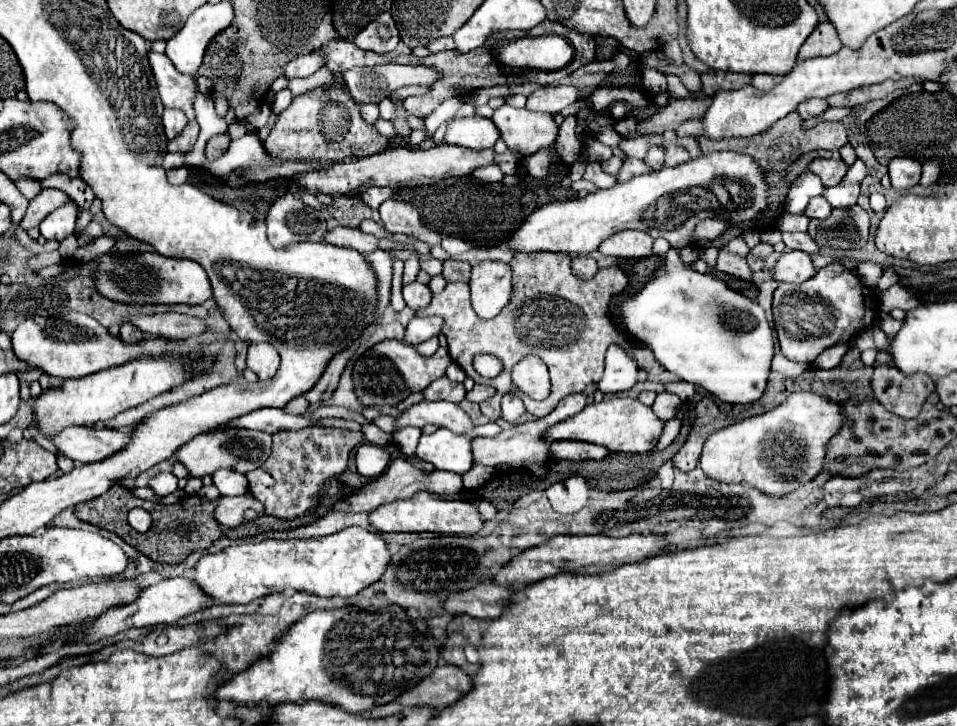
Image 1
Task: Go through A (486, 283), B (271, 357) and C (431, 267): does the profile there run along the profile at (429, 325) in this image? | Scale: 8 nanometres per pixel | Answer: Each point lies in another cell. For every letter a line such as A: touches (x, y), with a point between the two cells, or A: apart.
A: apart
B: apart
C: apart

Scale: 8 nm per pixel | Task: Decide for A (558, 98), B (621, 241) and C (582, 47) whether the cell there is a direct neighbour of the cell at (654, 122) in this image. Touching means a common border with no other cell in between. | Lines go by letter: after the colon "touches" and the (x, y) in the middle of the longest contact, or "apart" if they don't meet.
A: apart
B: apart
C: apart

